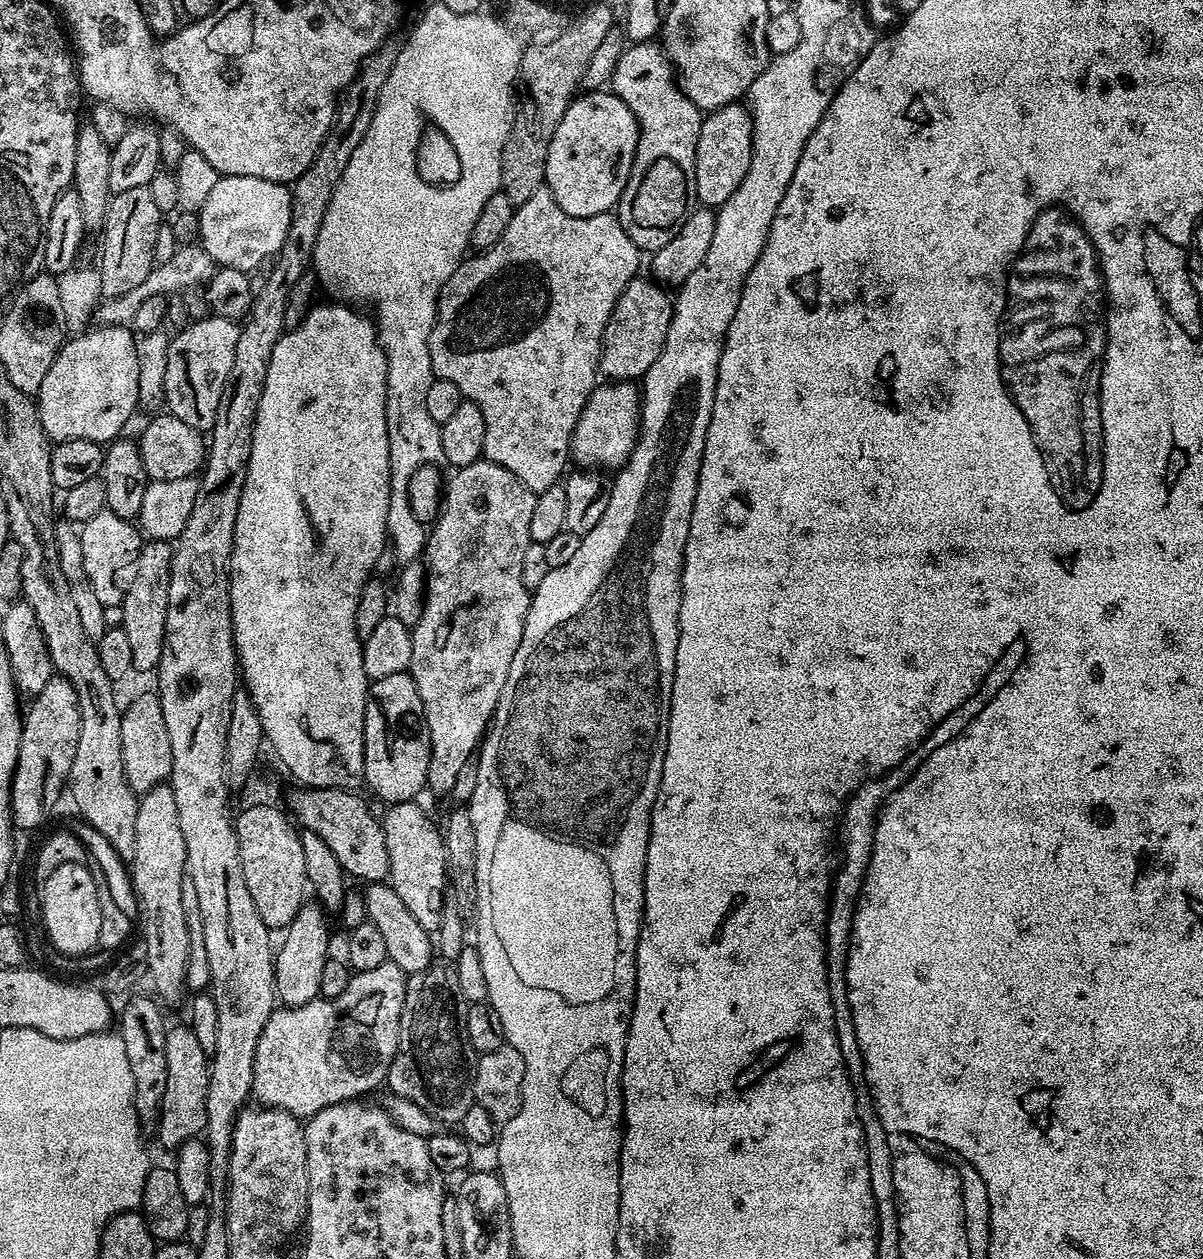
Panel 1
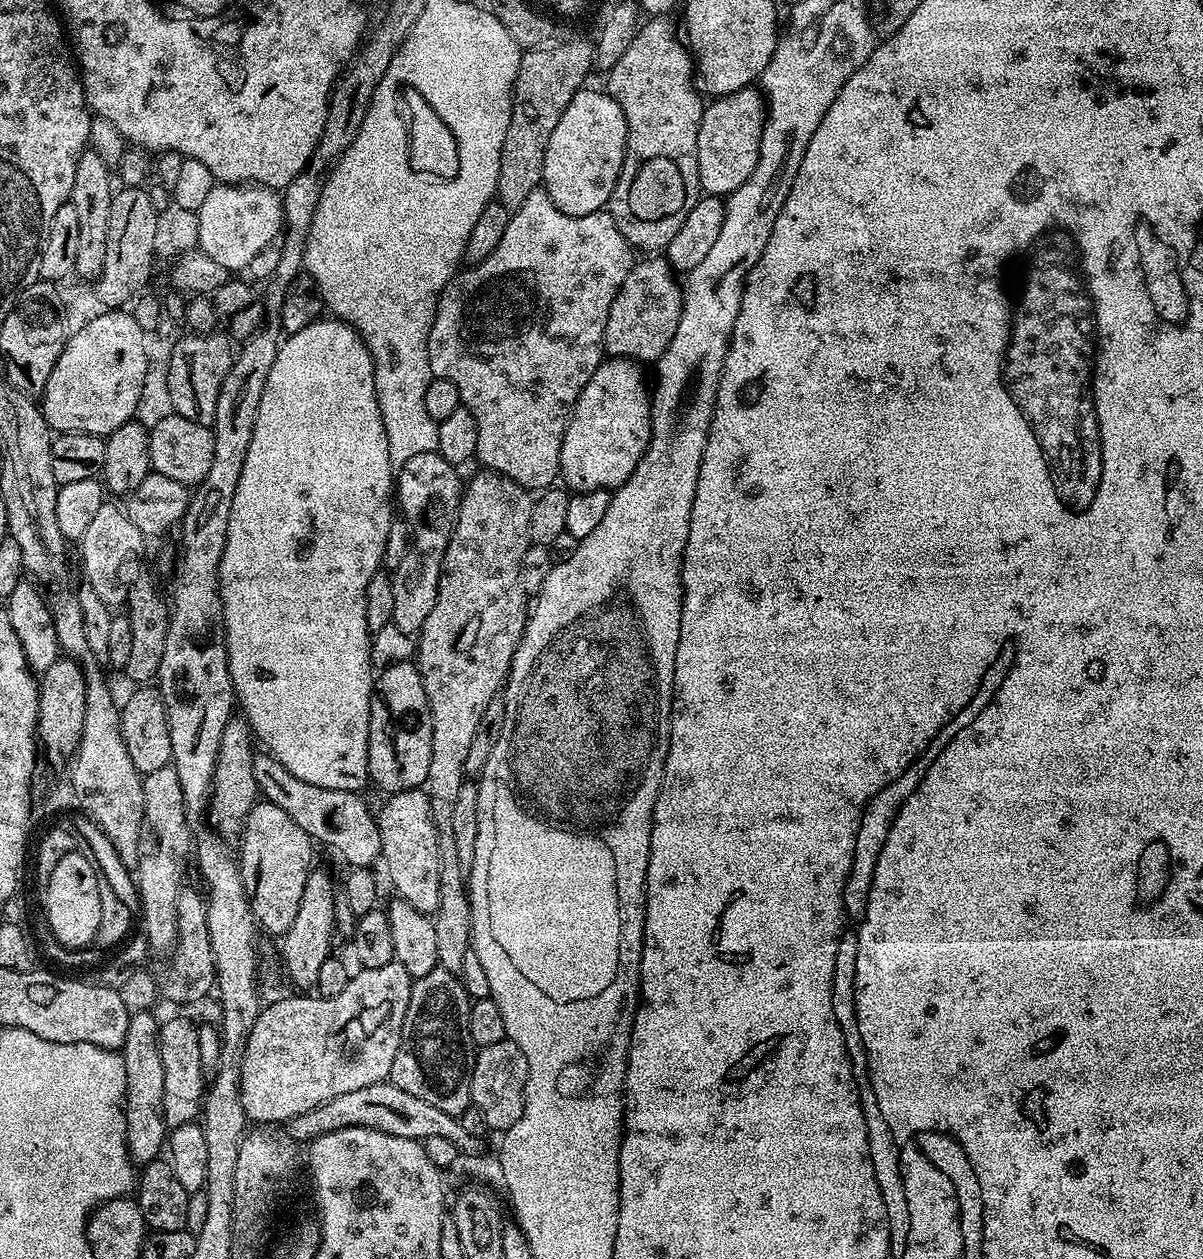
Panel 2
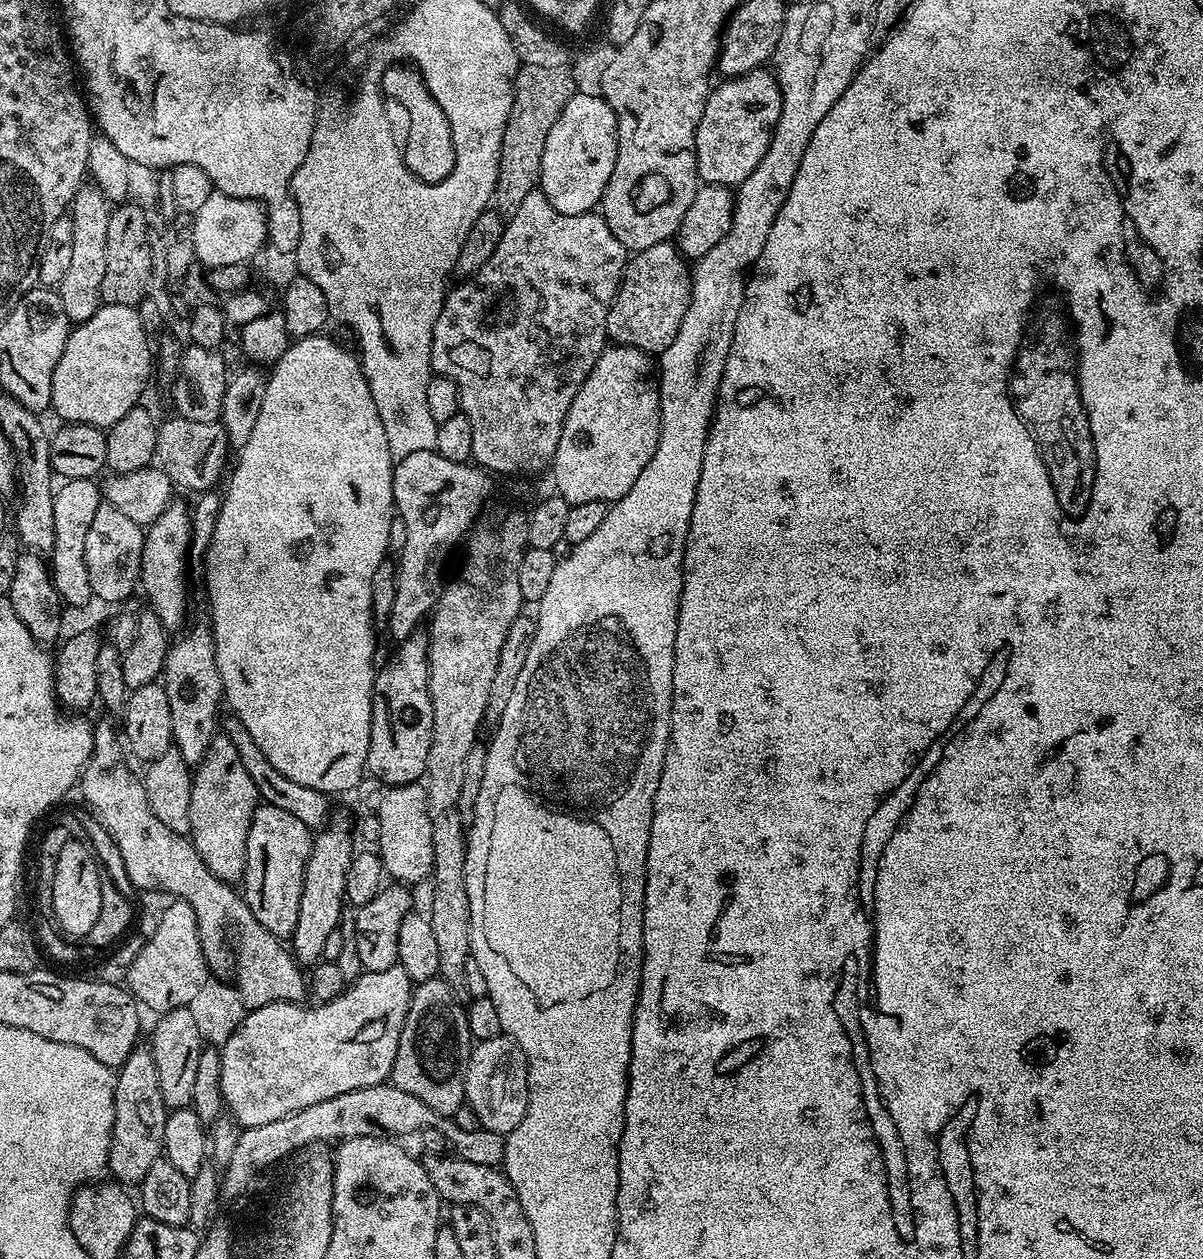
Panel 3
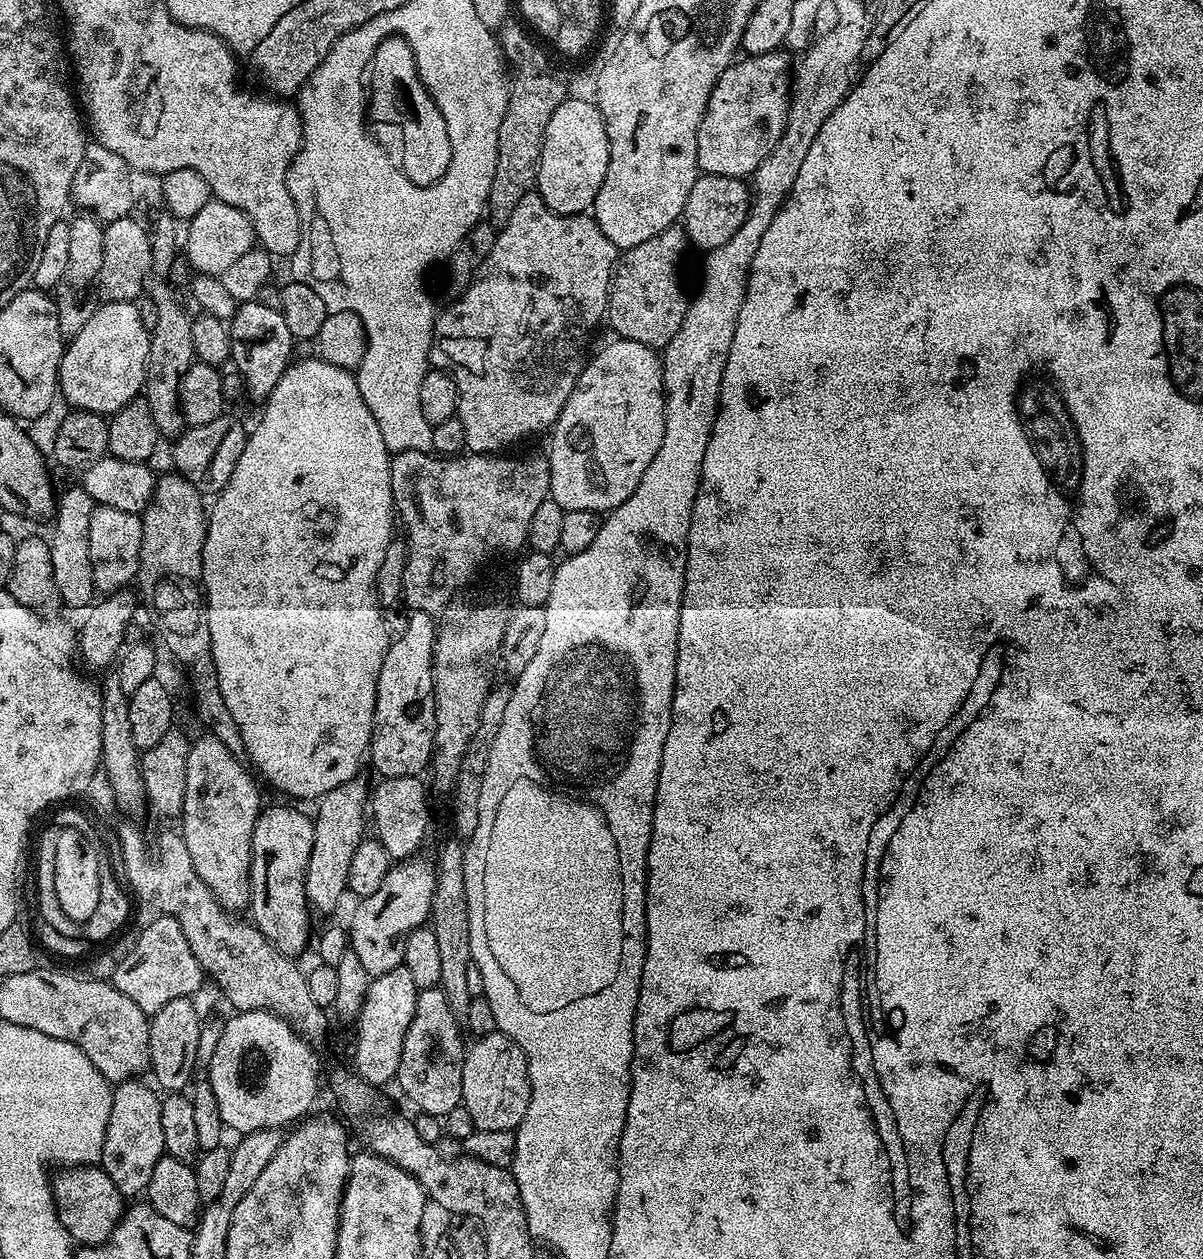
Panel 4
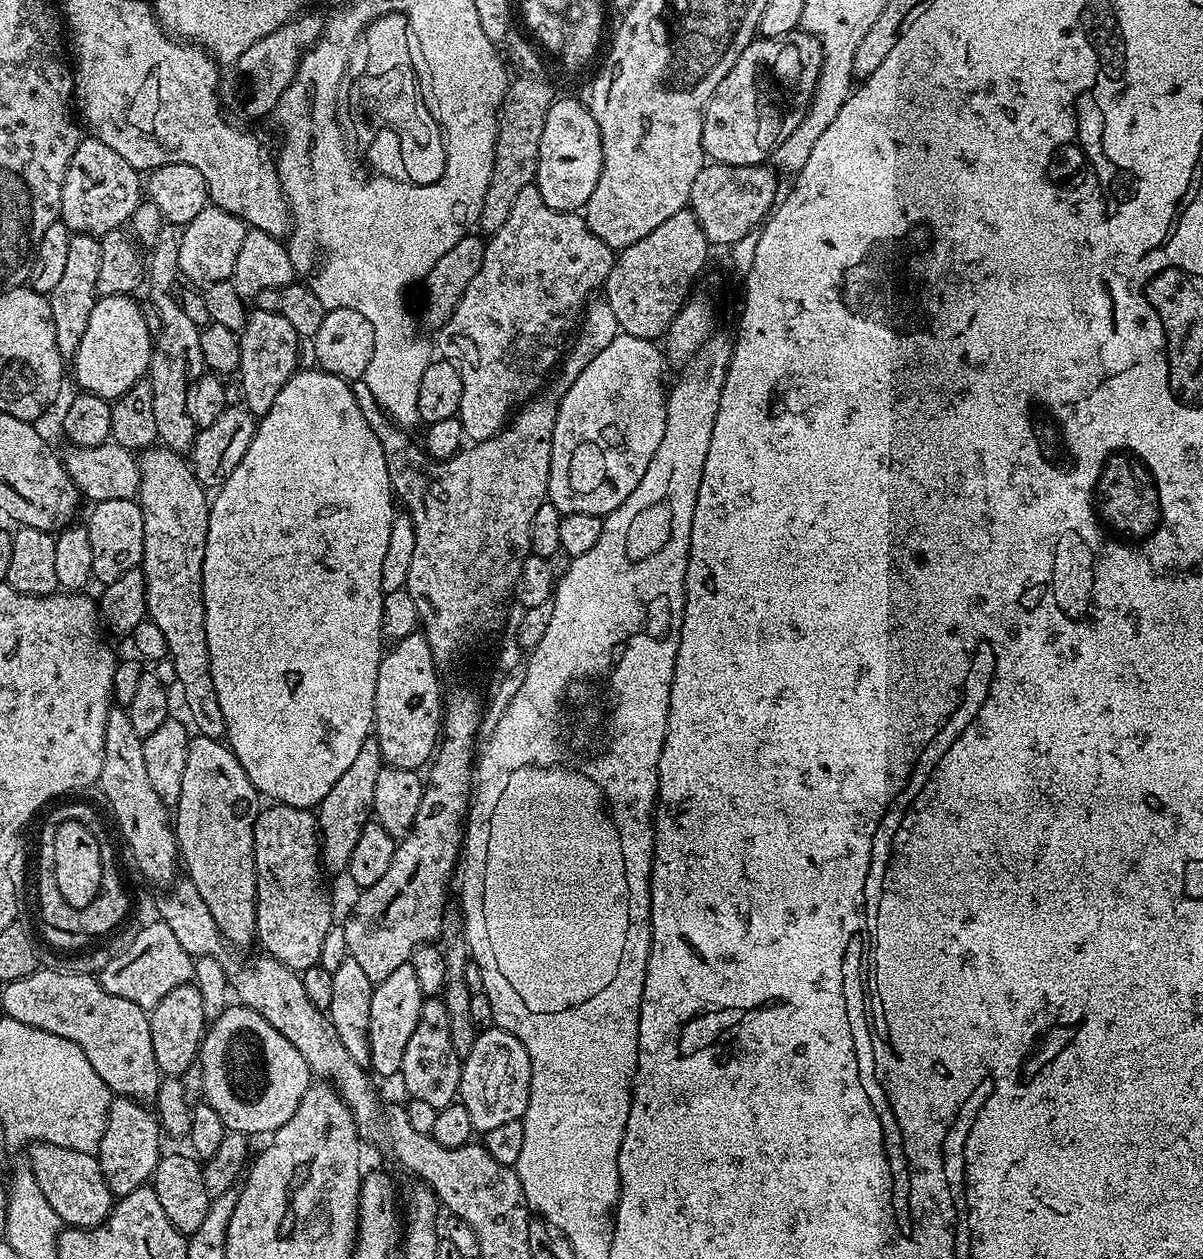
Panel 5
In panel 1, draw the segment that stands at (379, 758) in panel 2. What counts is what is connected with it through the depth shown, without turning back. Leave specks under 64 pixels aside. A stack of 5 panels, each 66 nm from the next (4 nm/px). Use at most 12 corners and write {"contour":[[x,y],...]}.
{"contour":[[412,673],[371,681],[364,784],[385,805],[425,791],[430,734]]}

